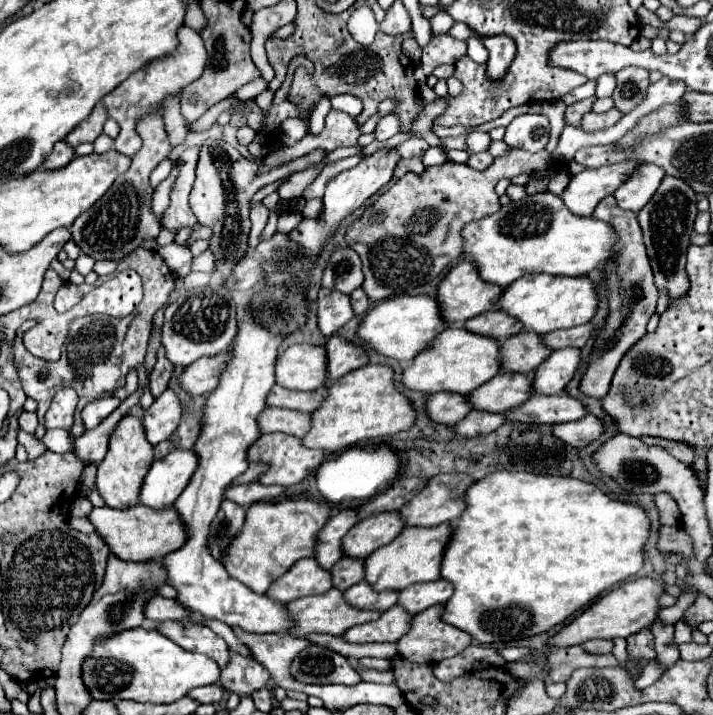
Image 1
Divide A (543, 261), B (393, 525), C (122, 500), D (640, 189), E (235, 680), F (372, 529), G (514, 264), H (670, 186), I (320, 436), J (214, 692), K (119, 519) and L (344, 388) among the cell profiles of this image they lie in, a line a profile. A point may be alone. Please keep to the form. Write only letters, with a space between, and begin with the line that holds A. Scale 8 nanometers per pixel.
A G
B F
C
D
E
H
I L
J
K

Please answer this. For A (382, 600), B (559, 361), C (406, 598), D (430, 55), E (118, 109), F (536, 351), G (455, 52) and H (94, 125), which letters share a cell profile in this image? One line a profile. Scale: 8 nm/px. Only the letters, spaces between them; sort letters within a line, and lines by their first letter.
A
B
C
D G
E
F
H

